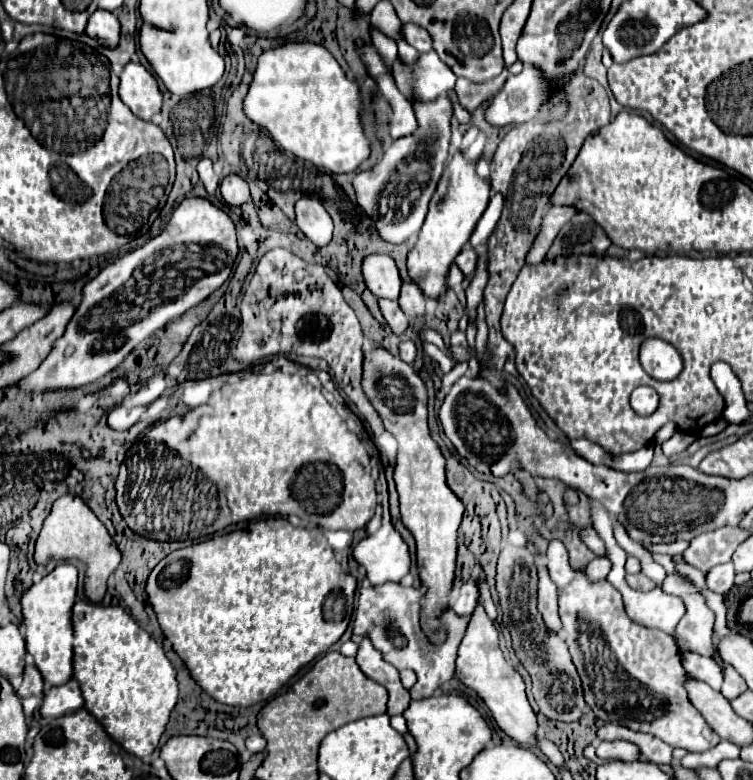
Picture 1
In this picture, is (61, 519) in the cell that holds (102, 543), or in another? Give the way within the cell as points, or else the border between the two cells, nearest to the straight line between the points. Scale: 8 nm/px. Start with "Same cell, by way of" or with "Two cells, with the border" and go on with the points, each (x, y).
Same cell, by way of (92, 545)

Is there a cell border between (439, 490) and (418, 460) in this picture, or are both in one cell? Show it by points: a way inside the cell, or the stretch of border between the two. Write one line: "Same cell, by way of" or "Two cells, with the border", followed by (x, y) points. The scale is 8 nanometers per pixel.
Same cell, by way of (425, 479)

